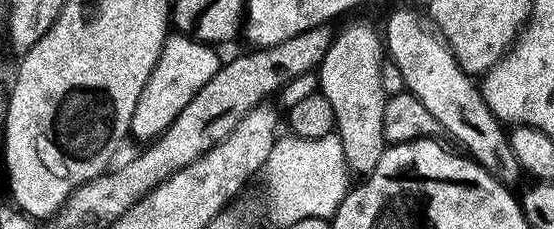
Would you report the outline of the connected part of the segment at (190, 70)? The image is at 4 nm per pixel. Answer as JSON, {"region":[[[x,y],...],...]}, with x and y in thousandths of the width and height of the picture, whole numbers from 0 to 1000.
{"region":[[[323,140],[305,144],[285,279],[242,480],[235,572],[240,607],[245,598],[255,629],[267,629],[307,559],[312,524],[343,454],[352,410],[395,314],[401,253],[383,218],[388,214],[377,188]]]}

